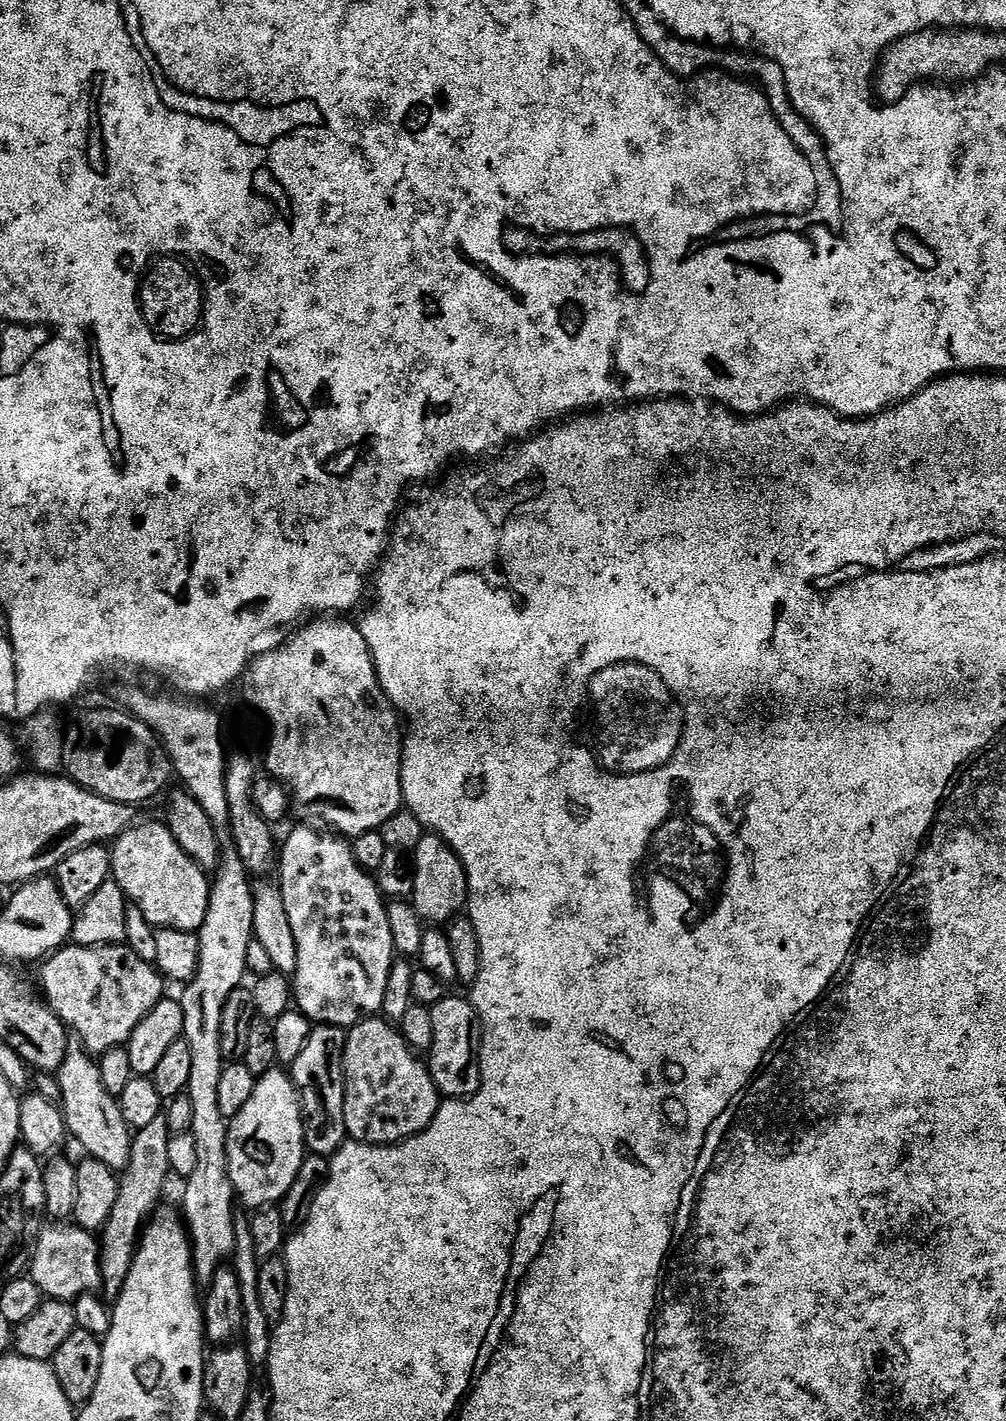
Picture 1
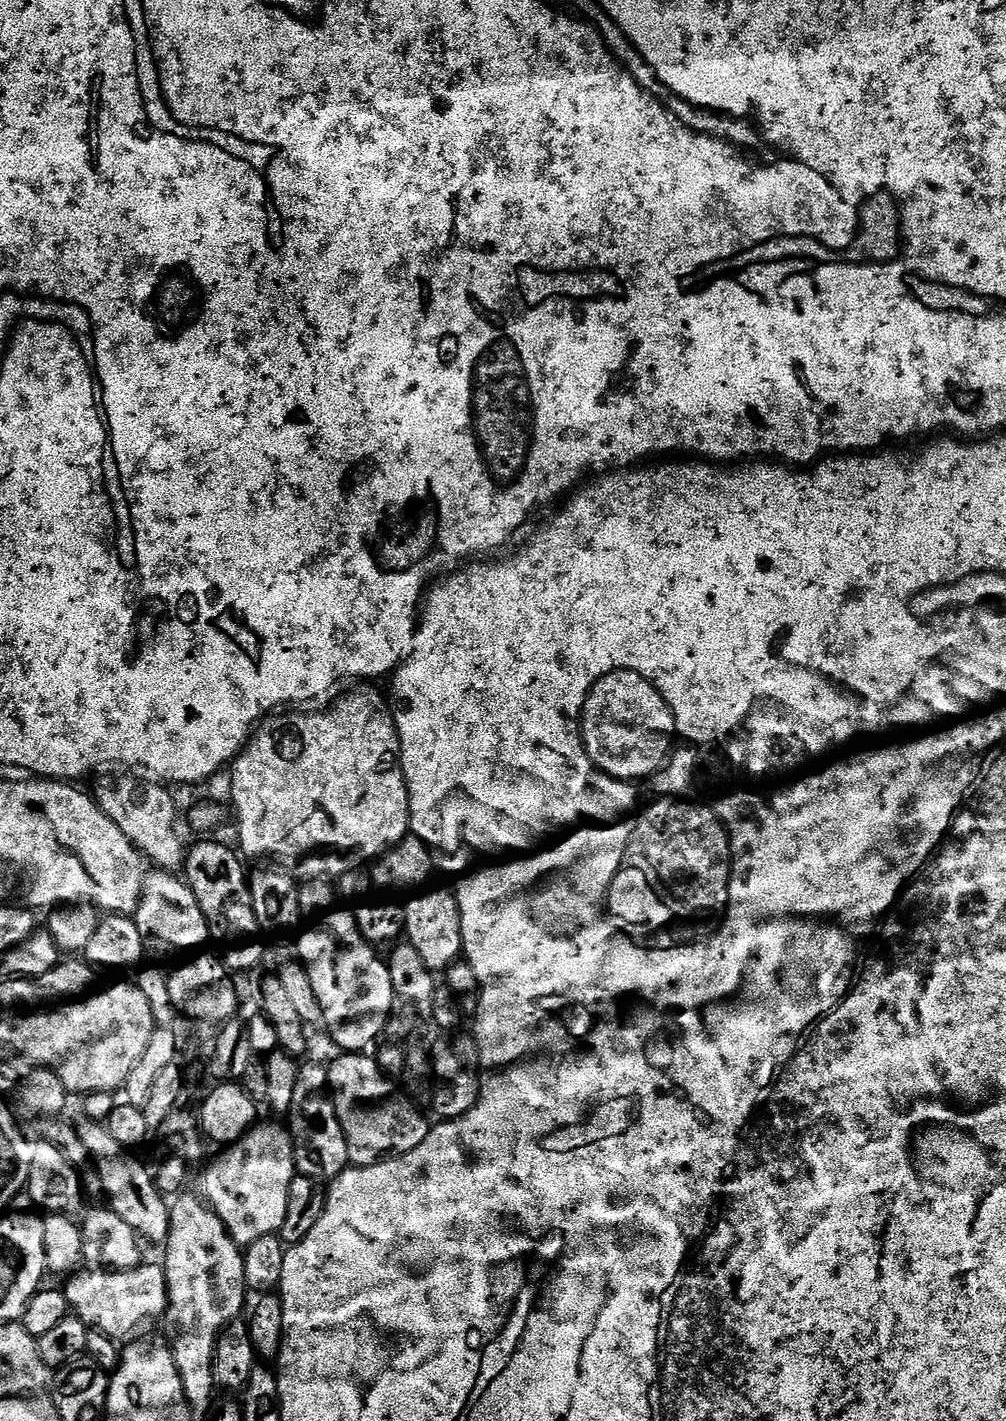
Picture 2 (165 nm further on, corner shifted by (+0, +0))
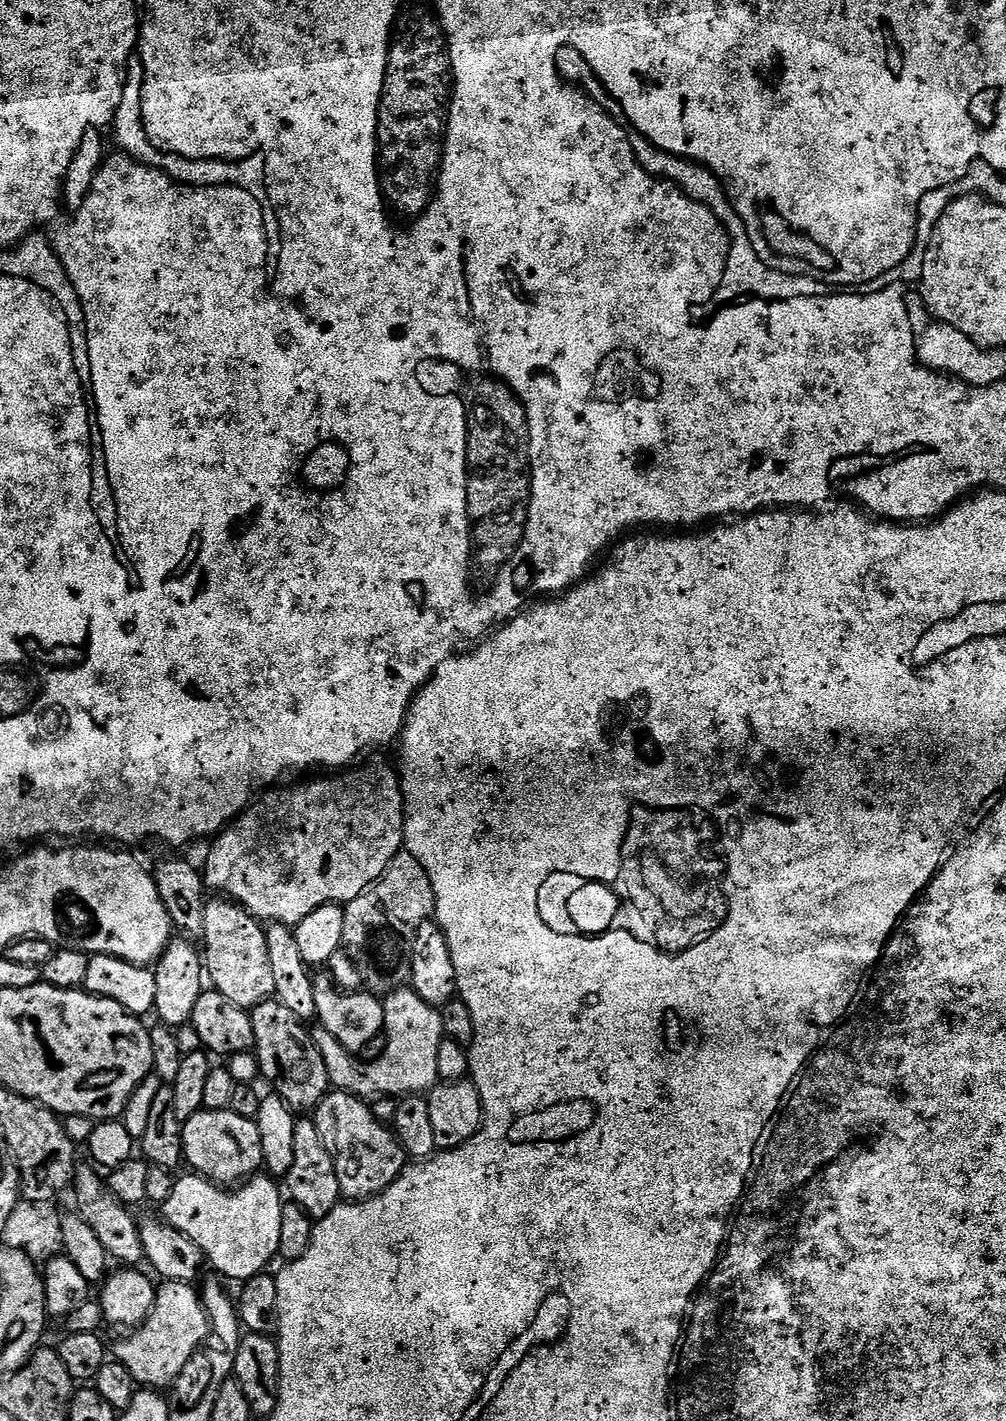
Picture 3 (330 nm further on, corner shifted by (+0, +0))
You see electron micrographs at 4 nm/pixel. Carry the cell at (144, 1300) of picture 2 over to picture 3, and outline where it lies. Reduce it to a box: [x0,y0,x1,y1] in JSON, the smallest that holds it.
[114,1280,210,1390]

